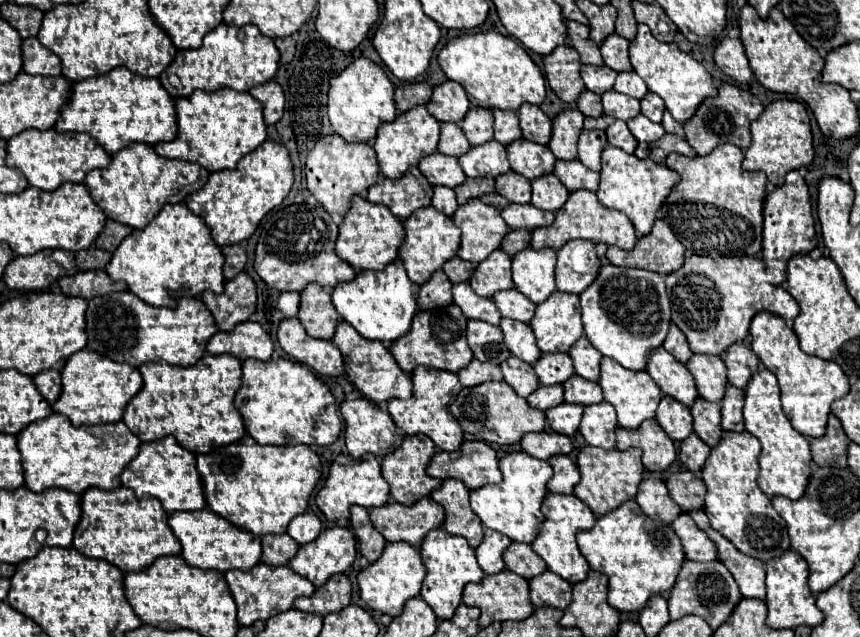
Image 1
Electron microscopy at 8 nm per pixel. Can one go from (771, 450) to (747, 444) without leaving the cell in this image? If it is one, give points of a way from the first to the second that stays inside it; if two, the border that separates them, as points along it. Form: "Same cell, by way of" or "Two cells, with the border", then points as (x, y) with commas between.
Two cells, with the border (745, 429), (760, 441), (761, 452), (758, 460), (759, 474), (757, 483), (760, 490), (771, 499)

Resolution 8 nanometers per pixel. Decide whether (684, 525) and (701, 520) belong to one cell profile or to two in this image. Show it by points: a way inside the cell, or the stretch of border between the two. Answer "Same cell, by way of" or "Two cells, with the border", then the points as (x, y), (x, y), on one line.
Two cells, with the border (687, 512), (688, 516), (700, 527), (700, 530), (705, 531), (708, 538), (716, 545), (717, 559)

